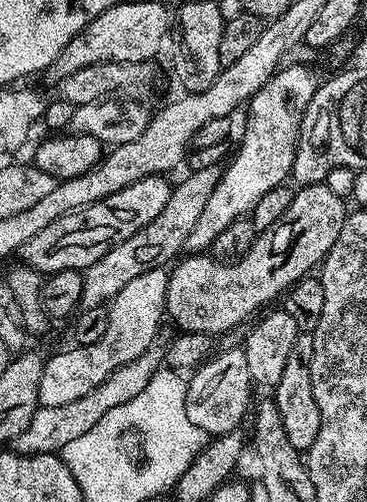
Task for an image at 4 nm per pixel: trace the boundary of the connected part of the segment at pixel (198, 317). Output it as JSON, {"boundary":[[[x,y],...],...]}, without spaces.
{"boundary":[[[324,182],[309,183],[299,190],[293,194],[286,213],[270,229],[259,232],[244,255],[225,261],[208,253],[188,253],[171,264],[164,310],[173,325],[180,327],[176,329],[213,337],[235,331],[247,315],[255,316],[263,303],[278,299],[299,279],[319,268],[334,241],[338,241],[338,233],[342,233],[346,203],[330,193]]]}

